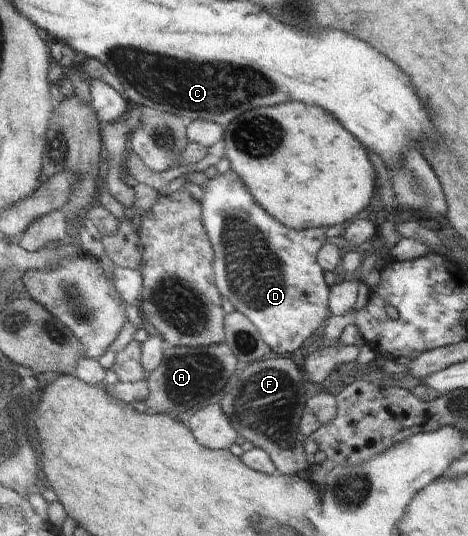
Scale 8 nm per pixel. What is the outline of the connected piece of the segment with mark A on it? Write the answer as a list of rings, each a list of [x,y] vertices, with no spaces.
[[[227,342],[215,346],[165,346],[162,361],[153,372],[147,374],[149,396],[145,400],[155,413],[181,416],[191,408],[203,408],[207,400],[226,389],[227,382],[240,369],[236,356],[231,354]]]

